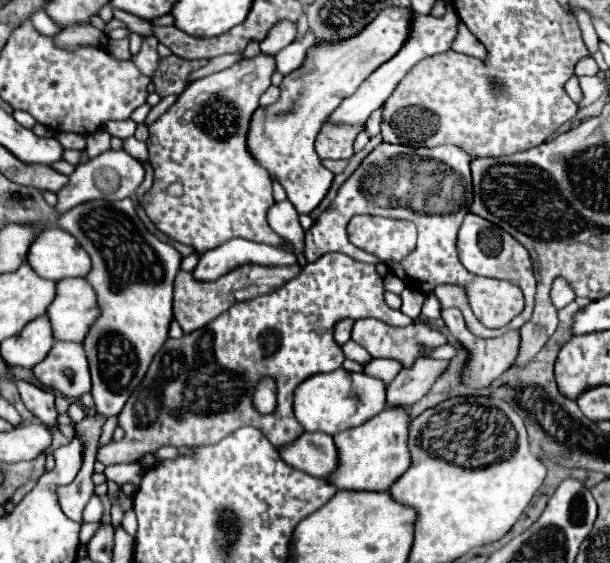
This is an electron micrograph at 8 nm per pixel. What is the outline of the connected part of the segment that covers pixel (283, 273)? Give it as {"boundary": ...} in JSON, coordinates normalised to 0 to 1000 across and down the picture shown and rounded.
{"boundary":[[[402,467],[402,471],[392,471],[392,474],[379,478],[375,485],[369,485],[366,492],[359,492],[349,503],[330,503],[330,499],[320,499],[313,492],[313,485],[293,481],[290,492],[287,492],[290,520],[284,528],[284,560],[290,560],[290,570],[293,570],[297,584],[303,591],[310,591],[310,588],[336,581],[339,574],[356,567],[362,556],[369,556],[372,549],[379,549],[392,535],[408,535],[415,528],[425,528],[425,524],[434,524],[434,520],[444,520],[444,517],[464,510],[470,499],[484,496],[490,485],[493,485],[490,471],[434,474],[434,471]]]}

